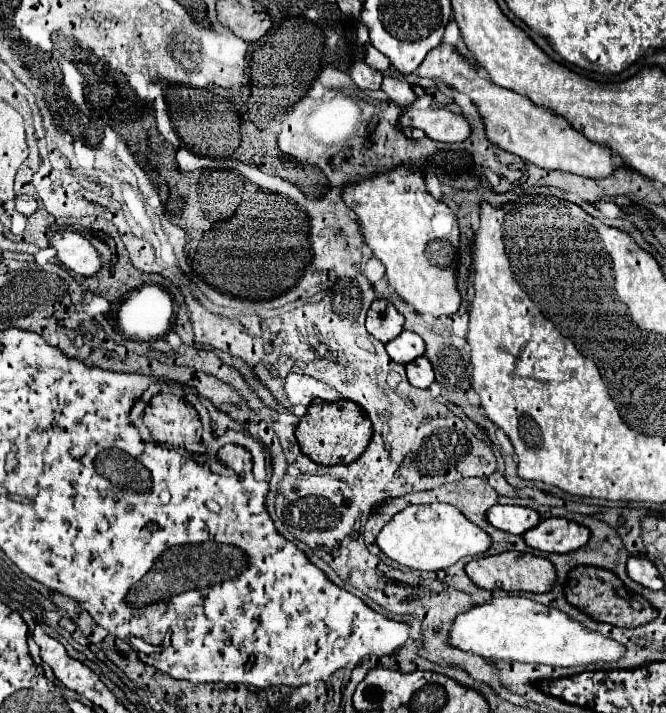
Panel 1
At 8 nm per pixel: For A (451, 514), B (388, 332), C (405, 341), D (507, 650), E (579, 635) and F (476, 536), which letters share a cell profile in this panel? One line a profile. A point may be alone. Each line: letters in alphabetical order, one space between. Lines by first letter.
A F
B
C
D E

